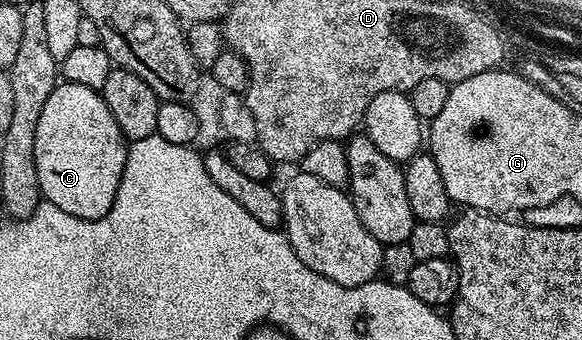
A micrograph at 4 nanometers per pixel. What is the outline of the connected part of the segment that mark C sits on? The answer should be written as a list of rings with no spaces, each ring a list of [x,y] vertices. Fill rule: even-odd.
[[[65,81],[57,84],[42,108],[38,132],[34,132],[34,164],[38,168],[38,184],[43,201],[82,220],[106,216],[114,204],[114,196],[118,196],[118,184],[122,180],[127,155],[125,136],[118,128],[114,116],[110,116],[110,108],[106,108],[103,97],[95,90],[82,88],[82,84]]]

